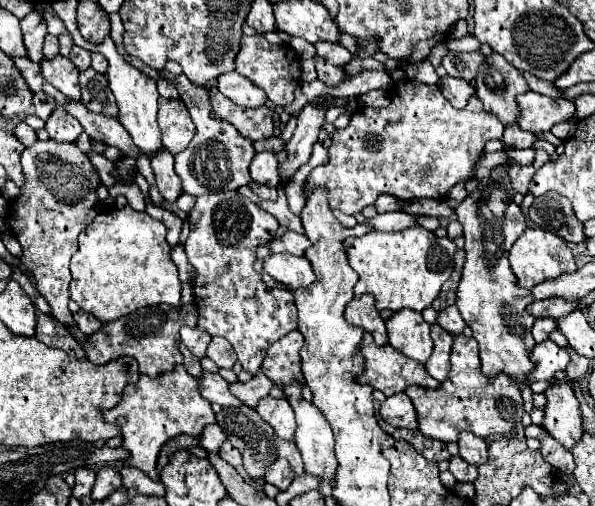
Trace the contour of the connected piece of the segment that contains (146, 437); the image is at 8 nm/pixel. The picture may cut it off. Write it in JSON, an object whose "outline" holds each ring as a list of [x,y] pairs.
{"outline":[[[178,364],[172,372],[156,378],[140,376],[136,384],[128,384],[124,388],[122,402],[110,410],[104,410],[104,420],[110,424],[120,422],[122,446],[130,452],[130,458],[124,464],[140,466],[152,480],[160,480],[156,474],[156,458],[162,444],[180,434],[198,438],[204,426],[216,422],[216,414],[210,402],[200,396],[198,380],[192,378],[182,364]]]}

